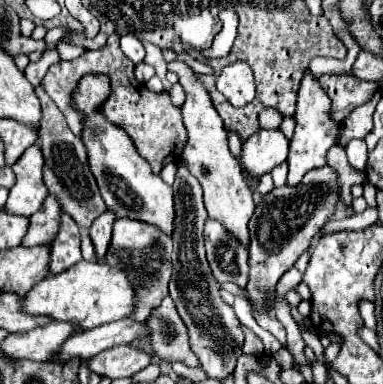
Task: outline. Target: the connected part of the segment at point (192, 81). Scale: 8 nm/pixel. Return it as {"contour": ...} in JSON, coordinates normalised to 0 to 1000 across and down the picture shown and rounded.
{"contour":[[[446,159],[436,174],[441,174],[441,185],[467,195],[467,216],[478,221],[483,247],[488,247],[473,289],[478,289],[478,315],[483,315],[483,331],[493,346],[493,367],[473,404],[473,424],[520,466],[525,487],[530,487],[530,518],[535,518],[535,544],[540,544],[546,565],[567,570],[634,643],[650,643],[645,581],[661,560],[666,529],[661,529],[655,492],[650,492],[645,471],[629,456],[624,419],[603,404],[603,393],[593,383],[593,341],[582,336],[582,315],[577,315],[572,294],[561,289],[535,227],[525,216],[514,216],[504,185],[488,180],[483,164]]]}

